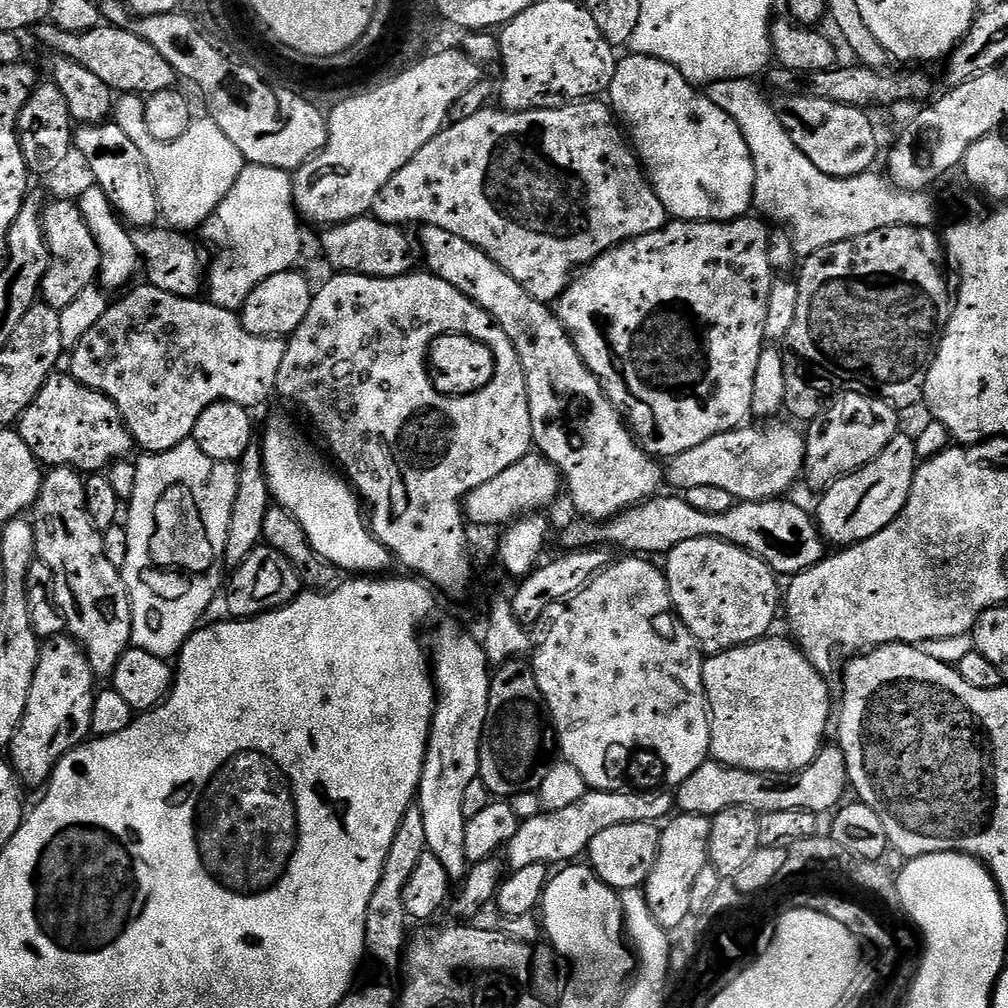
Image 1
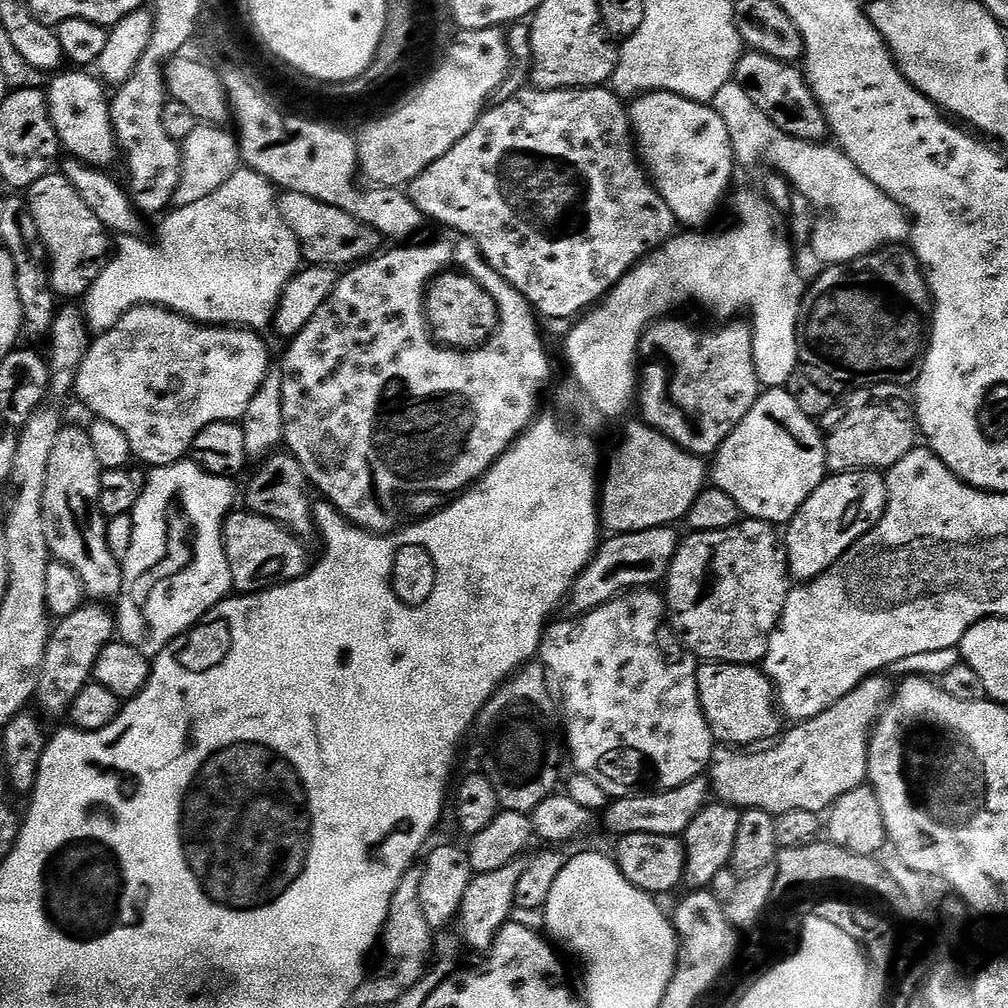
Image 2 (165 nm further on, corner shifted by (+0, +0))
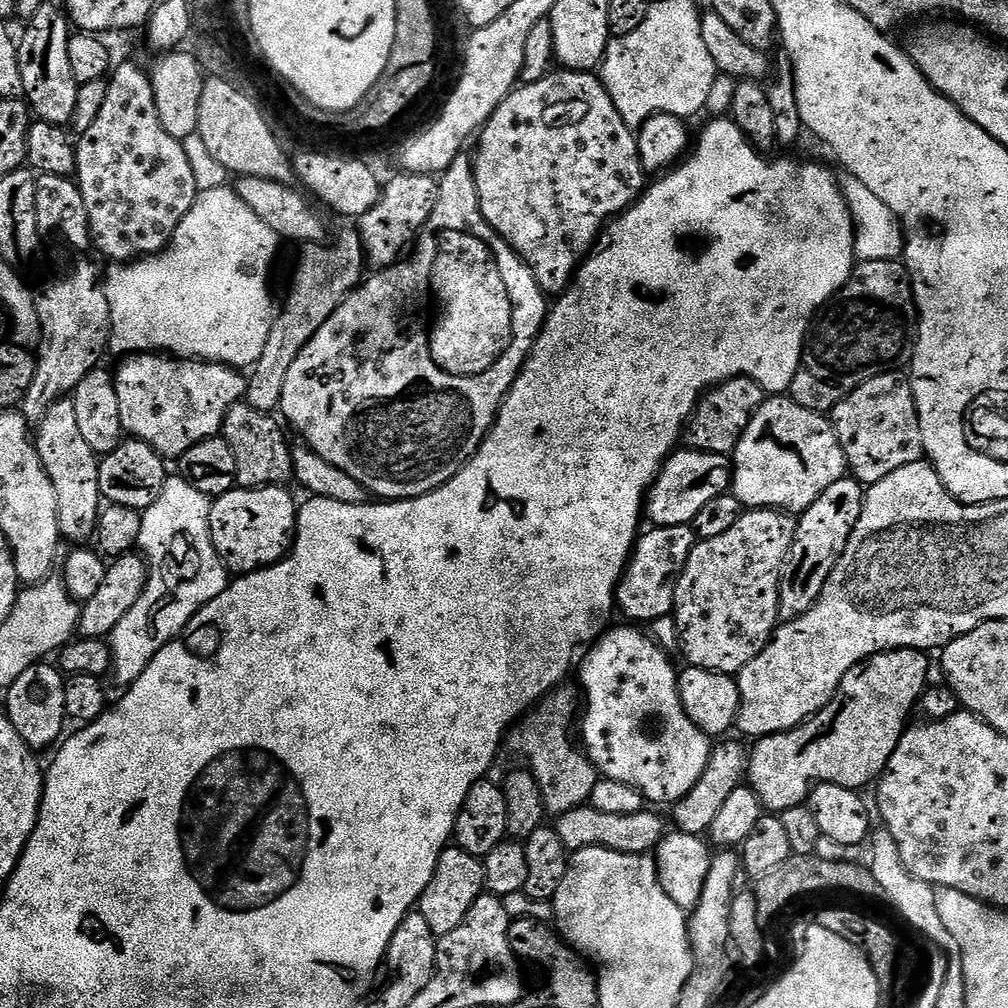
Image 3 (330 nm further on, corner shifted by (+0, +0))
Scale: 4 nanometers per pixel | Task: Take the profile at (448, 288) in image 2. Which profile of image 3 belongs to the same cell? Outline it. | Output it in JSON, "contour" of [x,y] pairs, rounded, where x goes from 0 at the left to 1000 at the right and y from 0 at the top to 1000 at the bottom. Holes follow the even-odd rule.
{"contour":[[[440,229],[436,231],[434,253],[428,264],[426,285],[433,292],[438,304],[438,313],[426,328],[425,346],[432,361],[447,373],[473,373],[490,363],[494,355],[500,353],[508,342],[512,326],[512,305],[504,280],[498,274],[492,254],[484,242],[460,229]]]}

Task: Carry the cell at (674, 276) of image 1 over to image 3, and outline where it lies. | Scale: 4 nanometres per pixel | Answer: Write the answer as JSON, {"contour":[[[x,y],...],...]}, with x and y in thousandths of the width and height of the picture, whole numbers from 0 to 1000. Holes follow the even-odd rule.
{"contour":[[[730,373],[726,377],[719,377],[717,381],[699,388],[694,394],[681,426],[681,437],[687,439],[684,441],[688,445],[722,452],[730,447],[746,412],[756,404],[759,396],[758,385],[751,377],[745,377],[742,373]]]}

